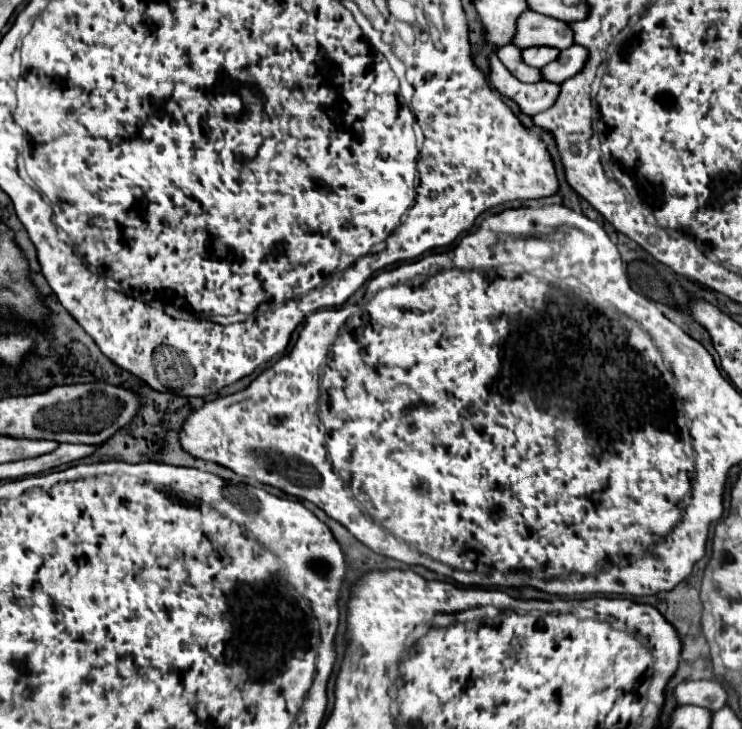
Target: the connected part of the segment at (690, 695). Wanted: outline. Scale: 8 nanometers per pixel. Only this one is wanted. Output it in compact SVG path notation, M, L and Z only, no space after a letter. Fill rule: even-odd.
M684 681L672 693L678 705L698 705L710 711L726 705L726 689L718 681Z

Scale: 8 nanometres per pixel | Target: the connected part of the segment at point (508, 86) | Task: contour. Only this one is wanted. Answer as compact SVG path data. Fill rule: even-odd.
M492 53L488 55L488 63L490 63L490 81L492 85L508 99L516 101L520 111L524 115L536 115L544 109L548 109L554 101L556 95L560 93L560 85L556 83L520 83L518 79L512 79L512 73L500 63L500 59Z

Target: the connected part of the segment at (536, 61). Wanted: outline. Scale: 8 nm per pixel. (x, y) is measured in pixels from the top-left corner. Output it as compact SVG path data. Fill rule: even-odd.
M530 47L522 51L522 61L530 67L542 69L546 63L550 63L552 59L556 59L560 51L556 51L554 47Z

